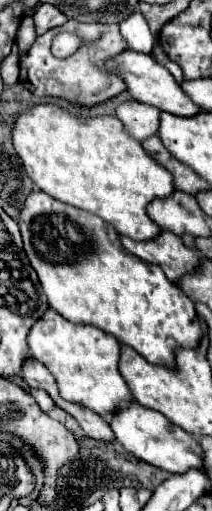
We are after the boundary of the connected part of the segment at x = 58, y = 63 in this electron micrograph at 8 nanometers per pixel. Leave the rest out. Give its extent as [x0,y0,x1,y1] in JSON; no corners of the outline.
[18,20,126,106]

